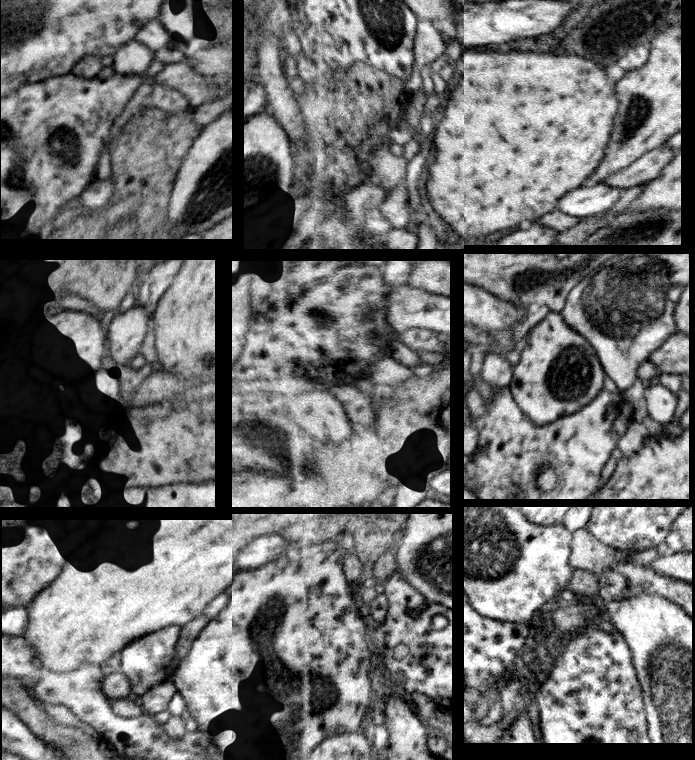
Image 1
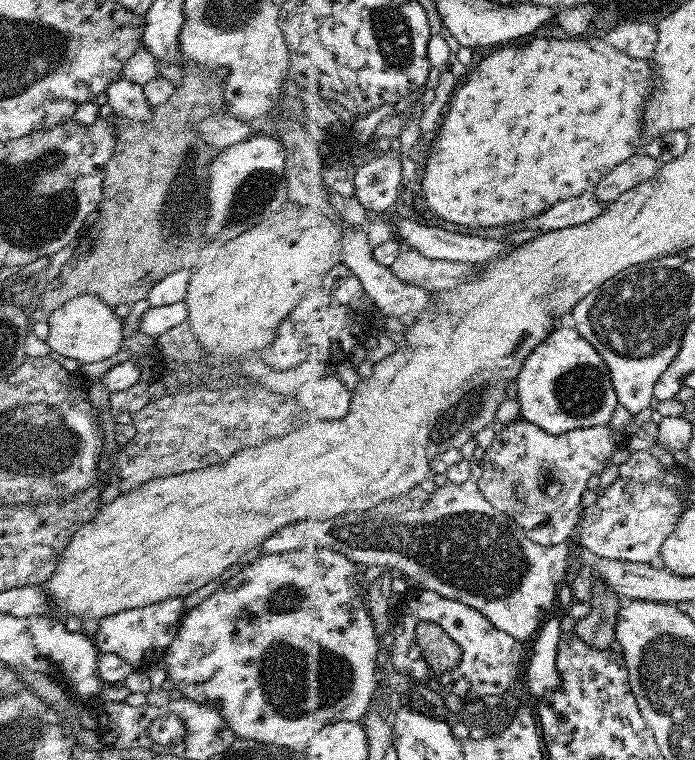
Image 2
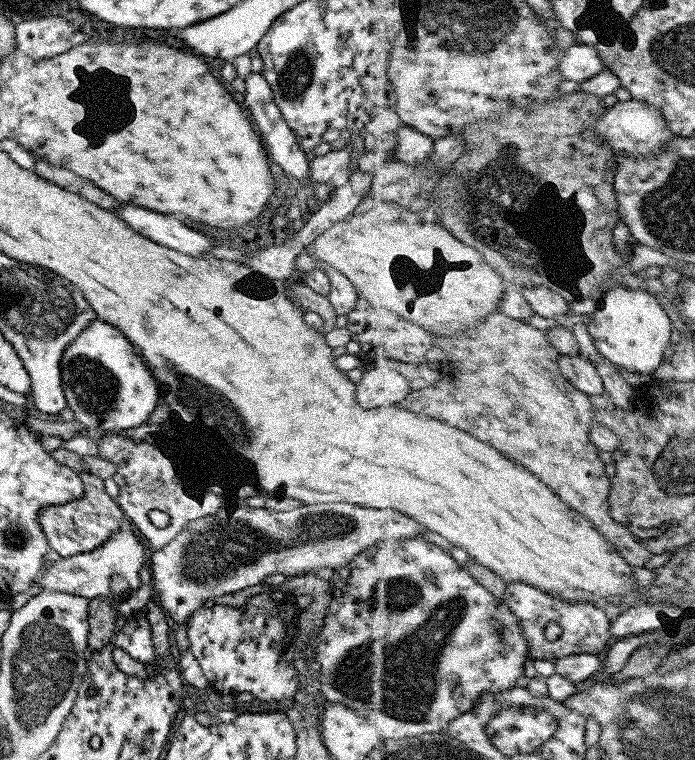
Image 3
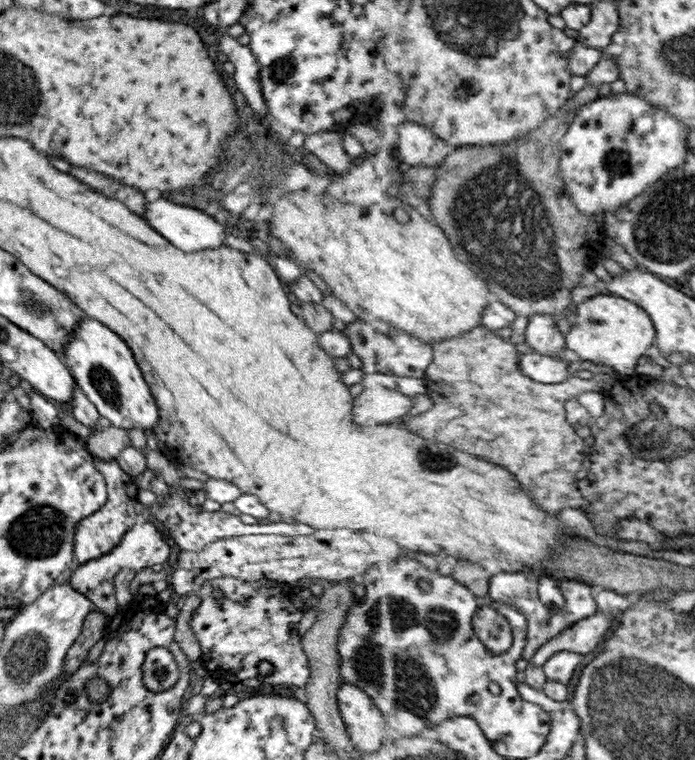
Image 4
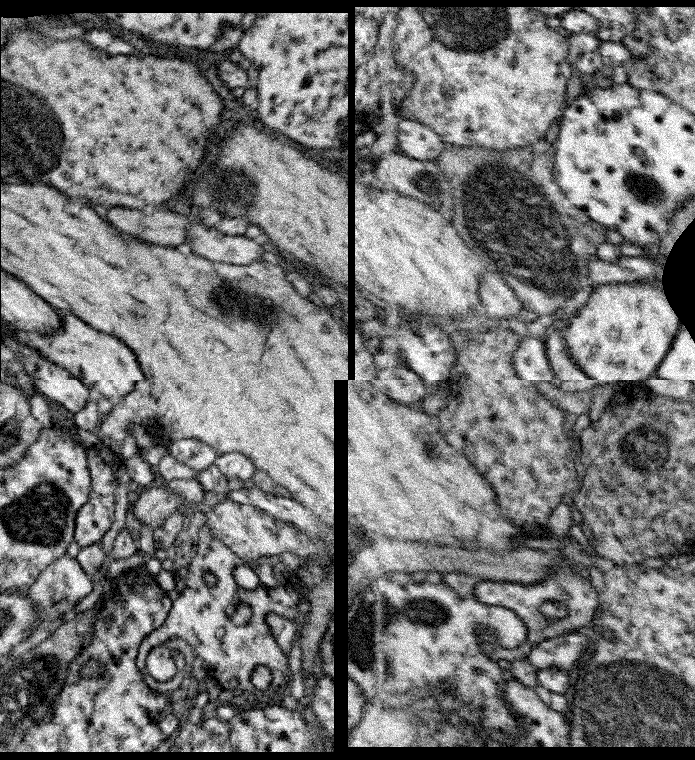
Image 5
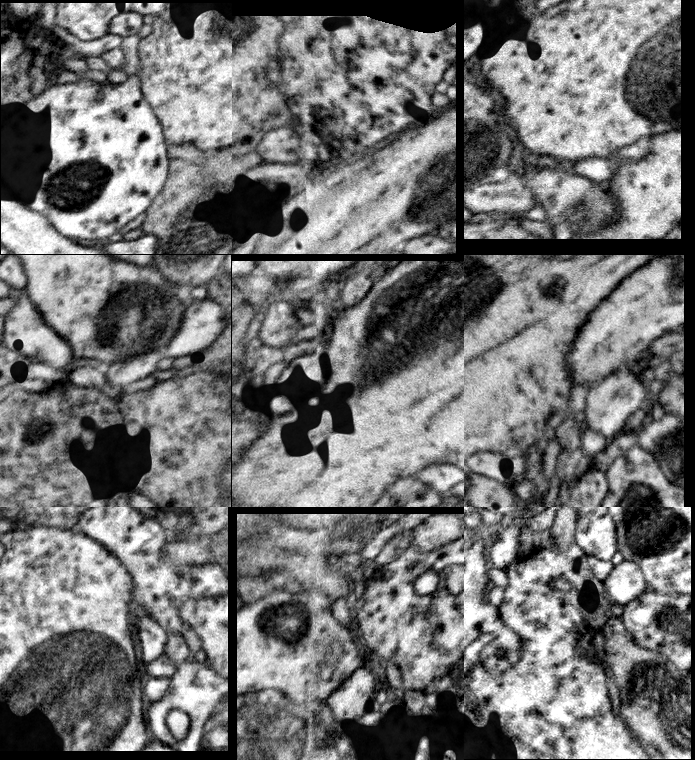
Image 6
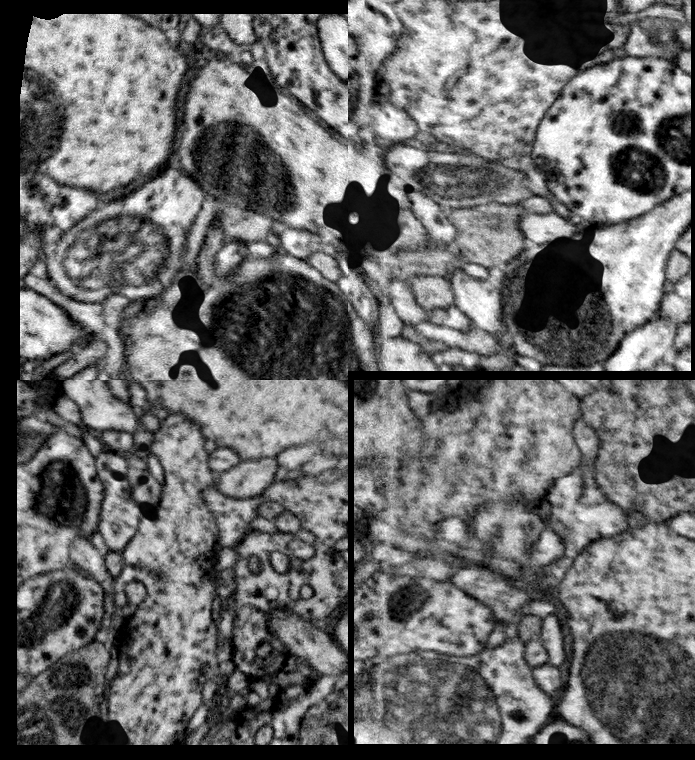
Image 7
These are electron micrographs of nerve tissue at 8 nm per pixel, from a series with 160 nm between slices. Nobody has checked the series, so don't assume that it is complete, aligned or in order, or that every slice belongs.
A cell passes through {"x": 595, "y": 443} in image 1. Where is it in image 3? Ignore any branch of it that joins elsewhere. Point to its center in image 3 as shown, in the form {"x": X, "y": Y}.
{"x": 158, "y": 476}

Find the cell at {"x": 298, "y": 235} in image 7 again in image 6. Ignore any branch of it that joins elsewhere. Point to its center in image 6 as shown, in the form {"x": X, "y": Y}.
{"x": 429, "y": 246}

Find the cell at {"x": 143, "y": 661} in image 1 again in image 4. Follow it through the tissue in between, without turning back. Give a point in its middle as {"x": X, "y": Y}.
{"x": 523, "y": 591}

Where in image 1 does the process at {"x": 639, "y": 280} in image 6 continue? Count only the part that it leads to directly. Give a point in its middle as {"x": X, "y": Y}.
{"x": 553, "y": 373}

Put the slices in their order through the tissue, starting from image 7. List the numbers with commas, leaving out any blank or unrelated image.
7, 6, 5, 4, 3, 2, 1

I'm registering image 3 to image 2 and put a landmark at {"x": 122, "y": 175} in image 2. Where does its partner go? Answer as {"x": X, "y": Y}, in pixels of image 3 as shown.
{"x": 587, "y": 174}

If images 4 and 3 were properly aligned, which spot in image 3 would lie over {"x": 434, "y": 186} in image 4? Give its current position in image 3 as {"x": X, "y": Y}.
{"x": 422, "y": 179}

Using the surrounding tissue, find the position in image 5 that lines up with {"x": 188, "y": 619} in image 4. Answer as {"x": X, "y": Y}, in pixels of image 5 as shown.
{"x": 180, "y": 609}

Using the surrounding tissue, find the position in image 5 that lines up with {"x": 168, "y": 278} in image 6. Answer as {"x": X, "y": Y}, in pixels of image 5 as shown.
{"x": 555, "y": 297}

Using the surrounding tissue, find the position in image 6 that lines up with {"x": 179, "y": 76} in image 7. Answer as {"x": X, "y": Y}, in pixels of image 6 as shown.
{"x": 516, "y": 64}

